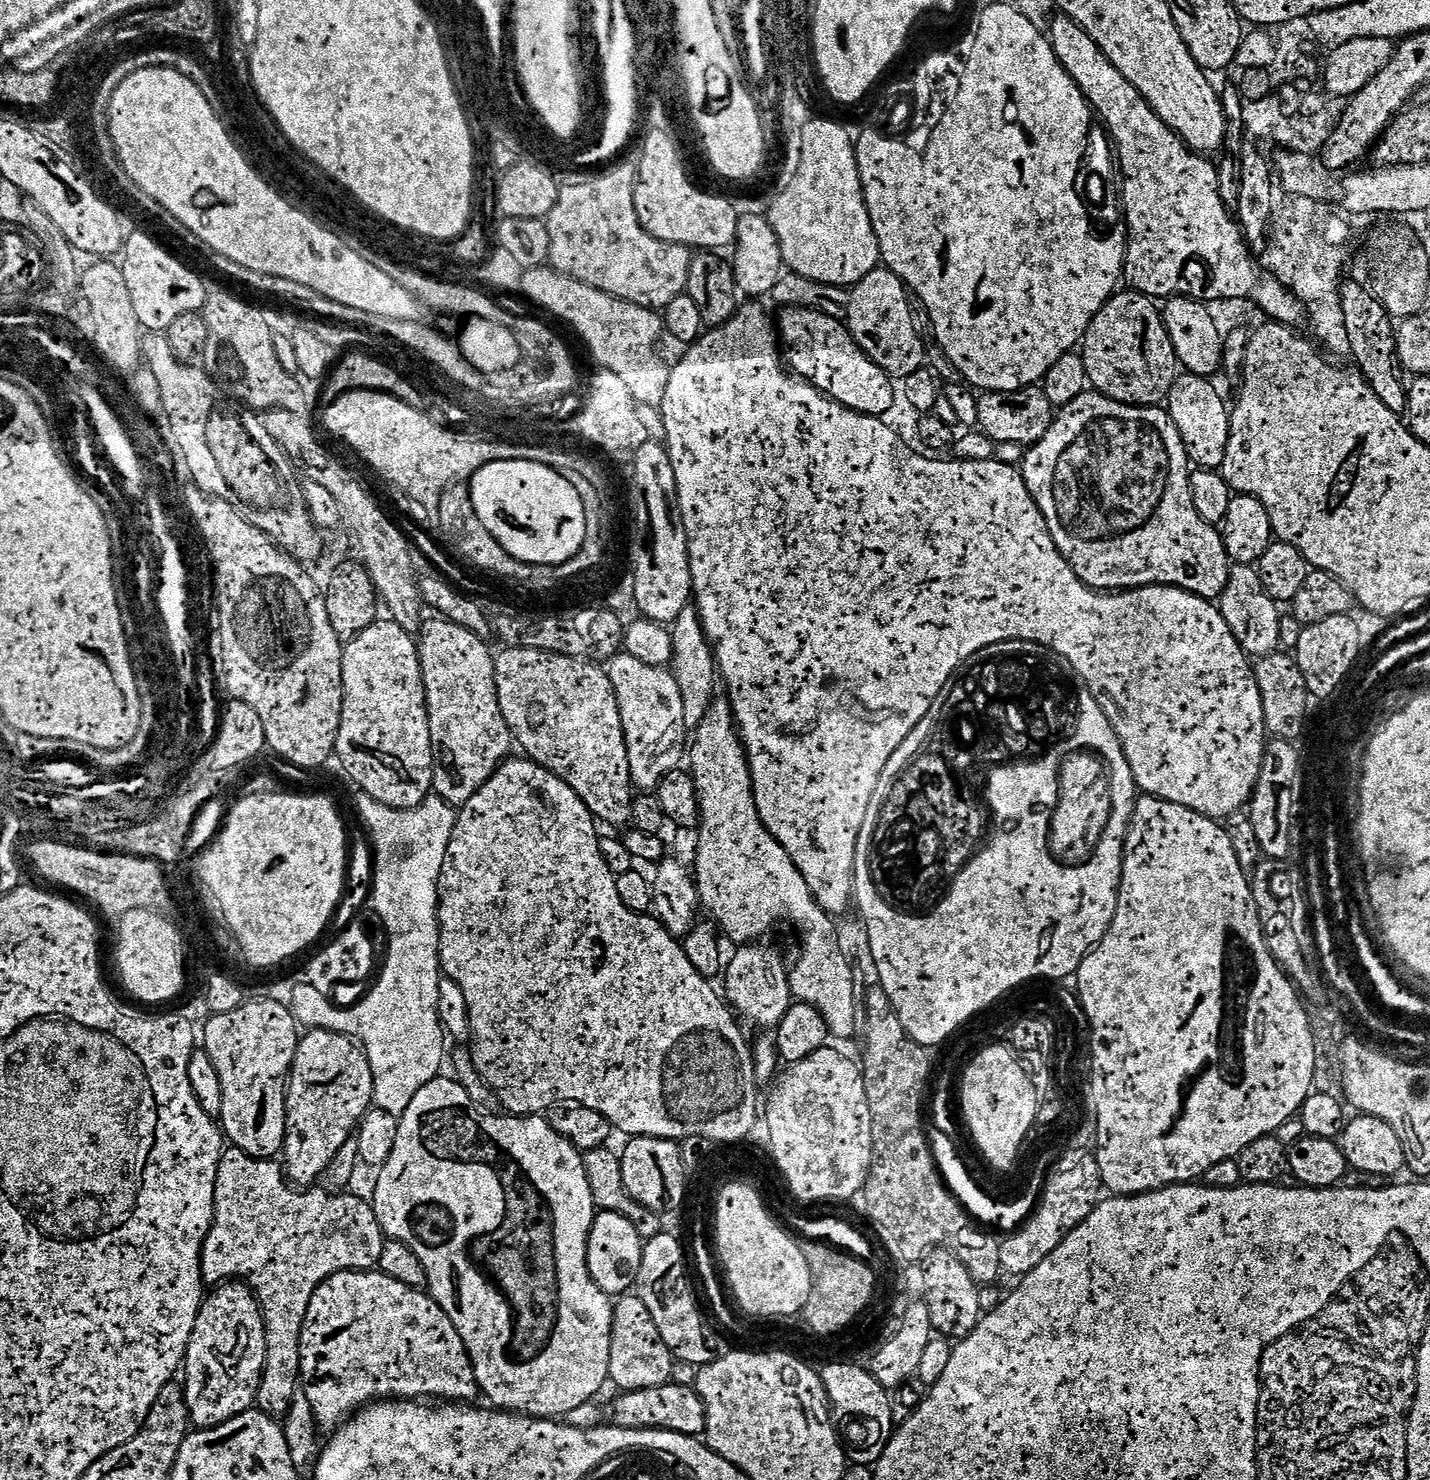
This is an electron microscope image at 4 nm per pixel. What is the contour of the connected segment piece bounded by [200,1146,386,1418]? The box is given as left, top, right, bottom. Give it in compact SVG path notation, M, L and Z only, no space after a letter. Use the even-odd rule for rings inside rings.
M235 1146L229 1147L221 1155L216 1171L216 1209L208 1237L204 1239L200 1269L205 1285L216 1286L233 1278L243 1278L255 1292L260 1301L260 1311L264 1314L267 1350L267 1362L264 1373L260 1375L260 1389L256 1391L255 1403L259 1411L268 1416L283 1418L302 1388L300 1335L310 1298L316 1293L317 1286L337 1270L375 1269L380 1262L386 1233L367 1199L331 1196L324 1188L295 1192L284 1181L285 1169L276 1163L272 1158L247 1156Z

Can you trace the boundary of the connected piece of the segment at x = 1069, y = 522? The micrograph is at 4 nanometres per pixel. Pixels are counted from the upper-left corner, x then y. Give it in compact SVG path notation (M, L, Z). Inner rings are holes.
M1085 391L1076 400L1061 407L1055 413L1050 430L1037 444L1031 445L1024 456L1022 475L1038 510L1044 515L1044 527L1052 536L1052 541L1062 558L1074 570L1074 574L1083 584L1097 590L1127 590L1130 588L1147 588L1153 584L1162 584L1173 588L1183 588L1193 592L1204 600L1219 601L1220 595L1226 589L1230 561L1224 545L1224 537L1213 525L1207 524L1198 514L1192 501L1192 492L1187 486L1172 488L1172 479L1177 476L1180 482L1187 481L1190 475L1190 461L1182 446L1182 438L1168 416L1167 411L1160 406L1137 406L1134 404L1117 404L1107 396L1095 391Z

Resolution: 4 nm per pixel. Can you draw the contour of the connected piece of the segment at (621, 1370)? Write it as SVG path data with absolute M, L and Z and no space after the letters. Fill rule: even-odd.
M639 1294L621 1295L615 1301L612 1310L608 1367L611 1383L613 1385L616 1383L620 1390L656 1388L657 1385L673 1379L672 1363L674 1363L673 1354L666 1346L666 1342L662 1342L662 1334L658 1334L658 1326L654 1326L654 1318L650 1318L650 1310L646 1310L646 1302L642 1302Z

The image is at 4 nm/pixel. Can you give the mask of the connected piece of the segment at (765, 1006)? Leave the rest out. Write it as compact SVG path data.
M747 943L735 949L736 953L727 961L722 972L724 980L723 995L727 1003L745 1021L753 1020L764 1028L775 1029L783 1016L794 1005L794 997L789 980L789 965L780 957L776 948L756 948L755 943Z

